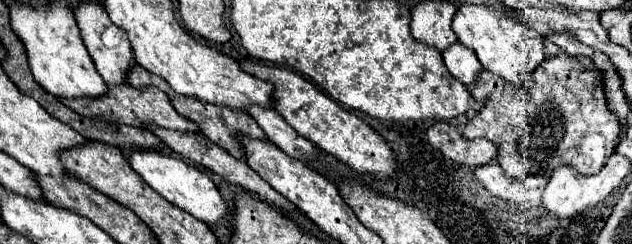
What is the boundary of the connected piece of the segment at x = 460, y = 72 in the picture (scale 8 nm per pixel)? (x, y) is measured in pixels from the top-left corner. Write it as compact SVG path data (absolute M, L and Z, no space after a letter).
M460 42L446 48L442 52L442 58L444 58L448 72L466 86L472 86L478 72L482 72L480 60L476 60L474 52L470 48L464 48L464 44L460 44Z

